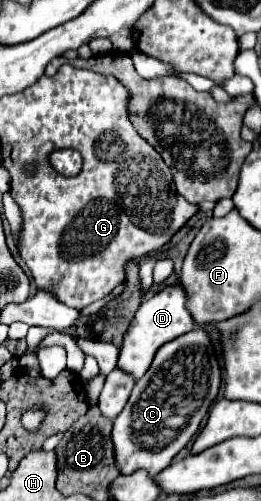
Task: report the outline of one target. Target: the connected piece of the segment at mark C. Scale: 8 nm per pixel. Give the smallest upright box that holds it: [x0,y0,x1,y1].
[112,329,220,477]

